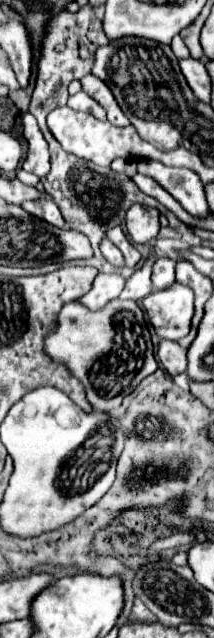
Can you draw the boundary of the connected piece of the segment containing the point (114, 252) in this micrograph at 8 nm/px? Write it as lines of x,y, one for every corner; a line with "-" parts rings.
104,240
104,244
100,246
100,250
102,250
104,258
106,258
112,266
116,266
116,268
124,268
124,256
122,256
122,252
120,252
110,240

